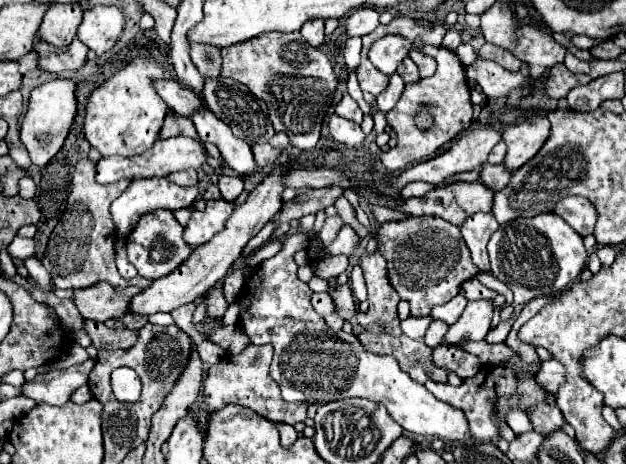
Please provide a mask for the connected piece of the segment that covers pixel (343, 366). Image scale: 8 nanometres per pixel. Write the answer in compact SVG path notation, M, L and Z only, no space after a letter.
M297 232L287 236L283 240L283 248L261 264L261 272L251 276L241 292L243 308L239 324L253 344L273 344L275 356L271 362L271 376L281 386L281 396L287 402L315 404L363 396L385 404L389 414L407 432L453 442L475 440L465 412L437 400L423 384L403 372L393 356L379 356L363 350L355 334L329 332L325 320L311 306L311 288L297 278L297 264L293 256L297 250L307 246L307 234Z

